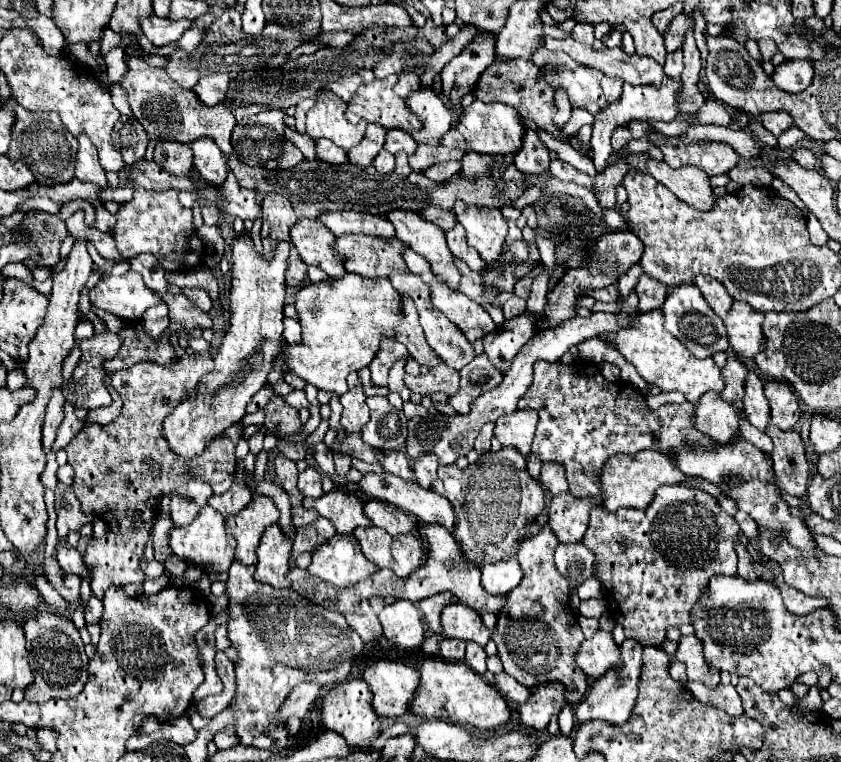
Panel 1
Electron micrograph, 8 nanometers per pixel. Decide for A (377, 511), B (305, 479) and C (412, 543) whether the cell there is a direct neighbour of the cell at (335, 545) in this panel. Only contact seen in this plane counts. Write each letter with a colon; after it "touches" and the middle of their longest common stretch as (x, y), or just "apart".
A: apart
B: apart
C: touches (362, 551)

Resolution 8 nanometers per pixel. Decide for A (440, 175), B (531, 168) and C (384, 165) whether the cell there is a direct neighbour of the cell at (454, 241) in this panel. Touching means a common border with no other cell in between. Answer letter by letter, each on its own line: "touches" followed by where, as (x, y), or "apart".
A: apart
B: apart
C: apart

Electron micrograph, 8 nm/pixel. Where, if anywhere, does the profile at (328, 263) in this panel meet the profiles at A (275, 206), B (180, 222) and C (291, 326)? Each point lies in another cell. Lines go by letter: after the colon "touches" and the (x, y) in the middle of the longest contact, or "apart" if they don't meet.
A: touches (290, 231)
B: apart
C: apart

